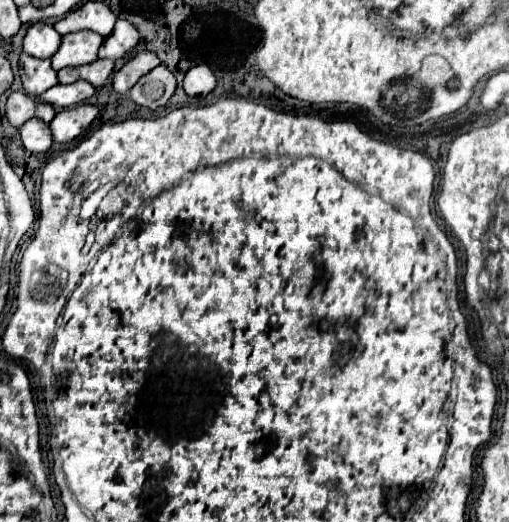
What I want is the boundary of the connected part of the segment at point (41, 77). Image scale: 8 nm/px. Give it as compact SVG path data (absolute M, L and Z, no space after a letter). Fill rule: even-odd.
M25 52L19 56L19 74L29 96L39 96L57 84L57 72L51 68L51 62L33 58Z

